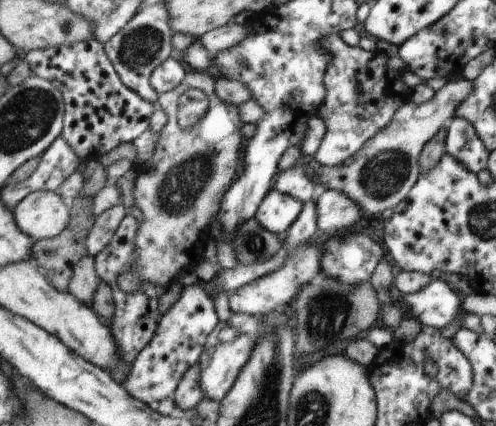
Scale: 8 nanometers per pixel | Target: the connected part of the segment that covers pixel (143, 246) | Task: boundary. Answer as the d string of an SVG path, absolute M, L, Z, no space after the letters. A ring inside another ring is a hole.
M206 71L187 72L187 78L175 90L159 96L159 106L168 114L168 125L159 134L154 155L142 166L133 186L135 205L143 214L143 222L136 236L135 248L136 268L119 277L119 286L128 293L136 293L142 289L142 282L168 284L176 280L182 272L196 271L196 266L202 260L208 240L210 240L210 222L217 217L220 196L226 193L226 188L236 172L238 164L238 148L240 148L240 120L236 107L222 103L216 99L214 92L215 74ZM191 89L201 89L207 96L210 106L206 115L192 127L182 128L178 124L178 98Z

